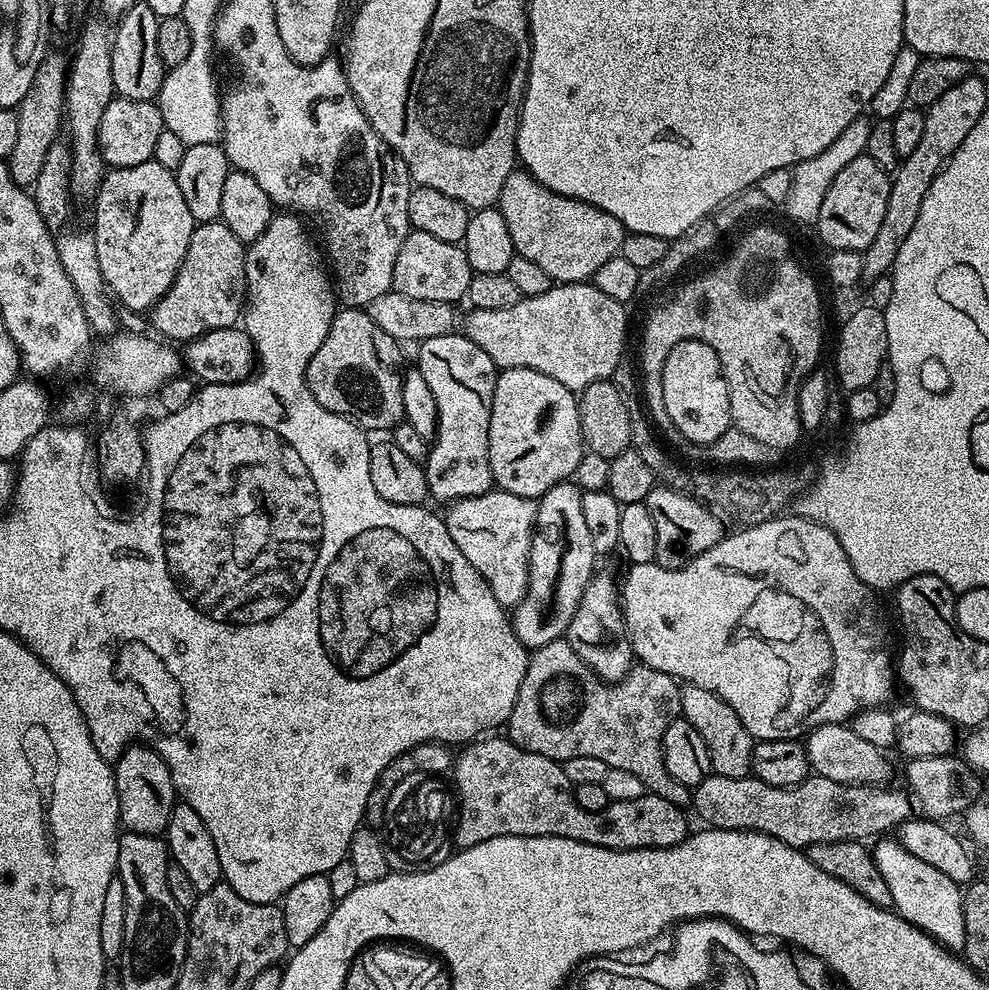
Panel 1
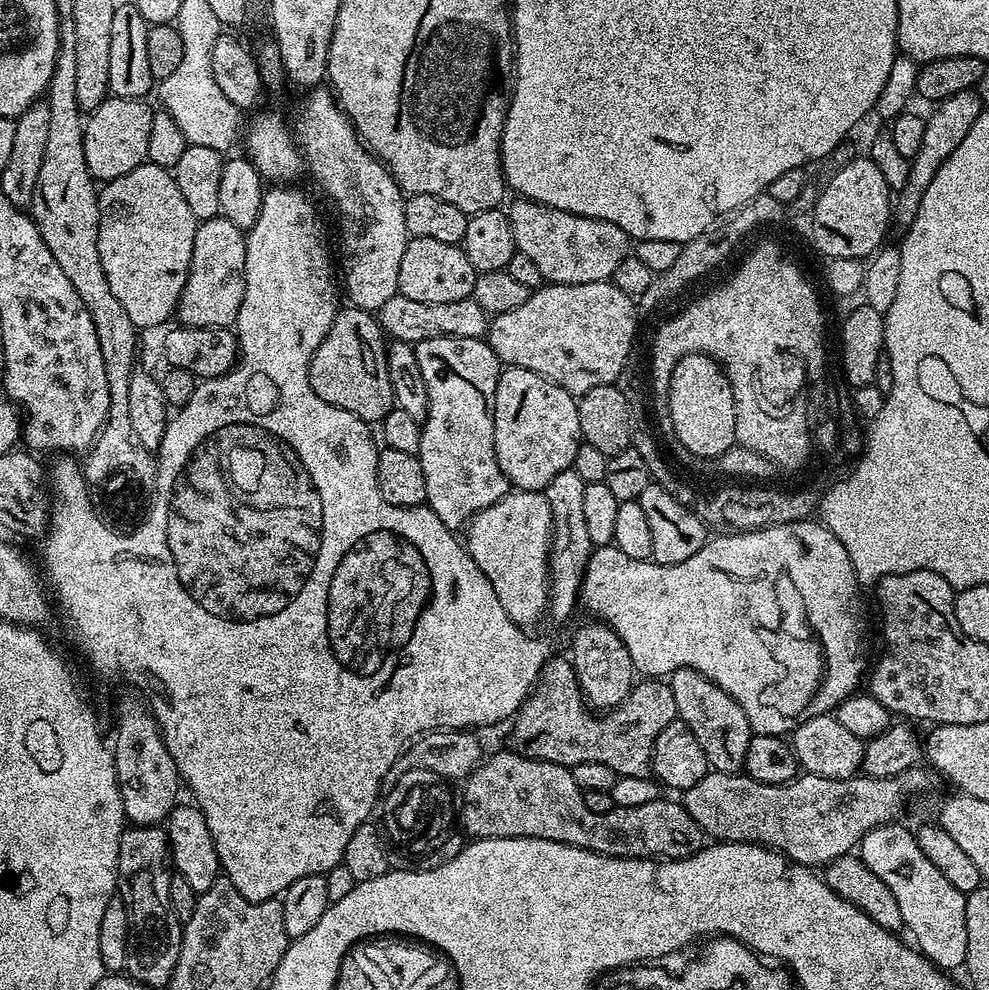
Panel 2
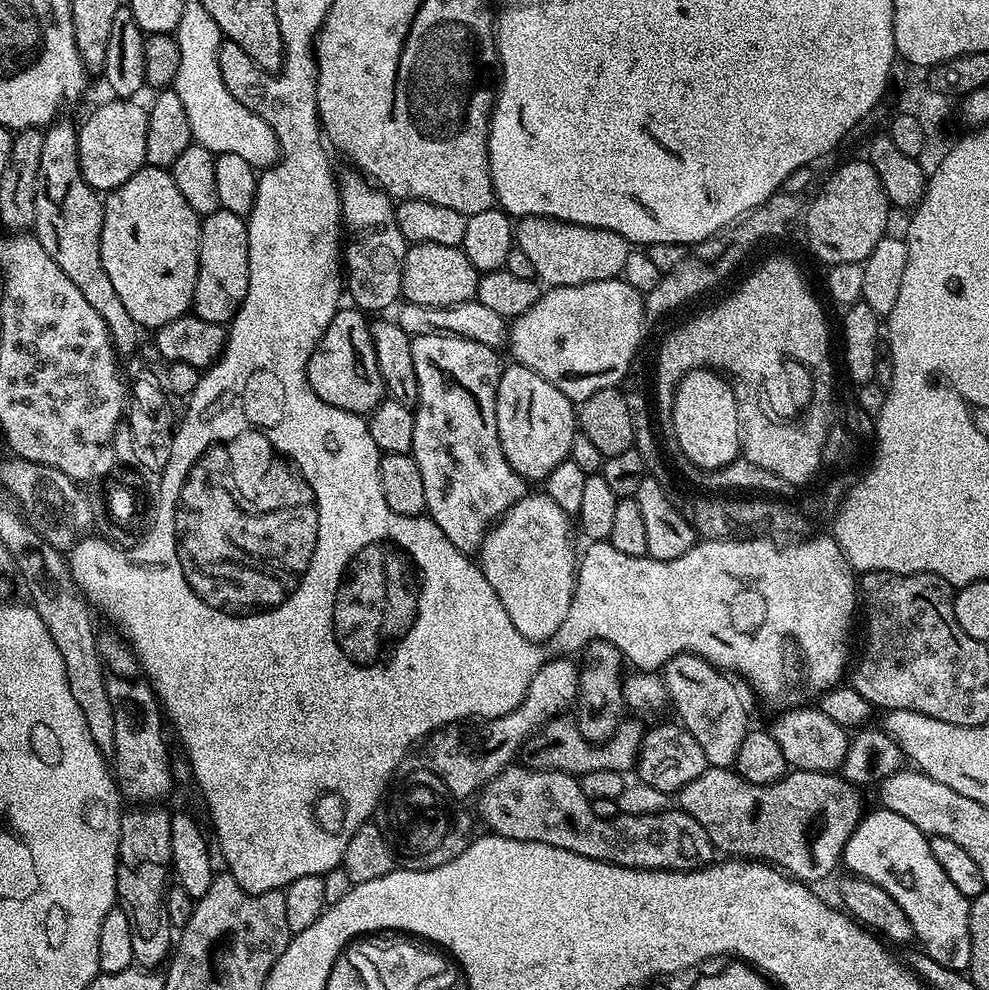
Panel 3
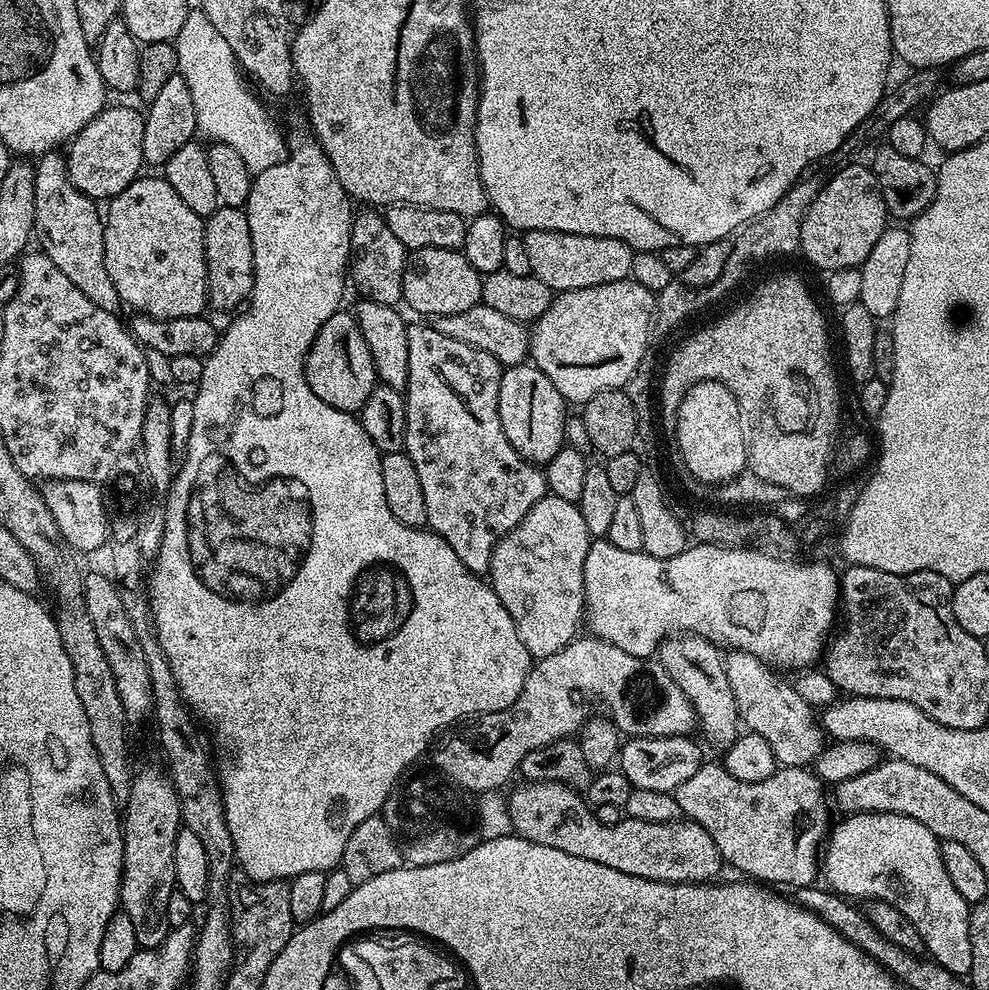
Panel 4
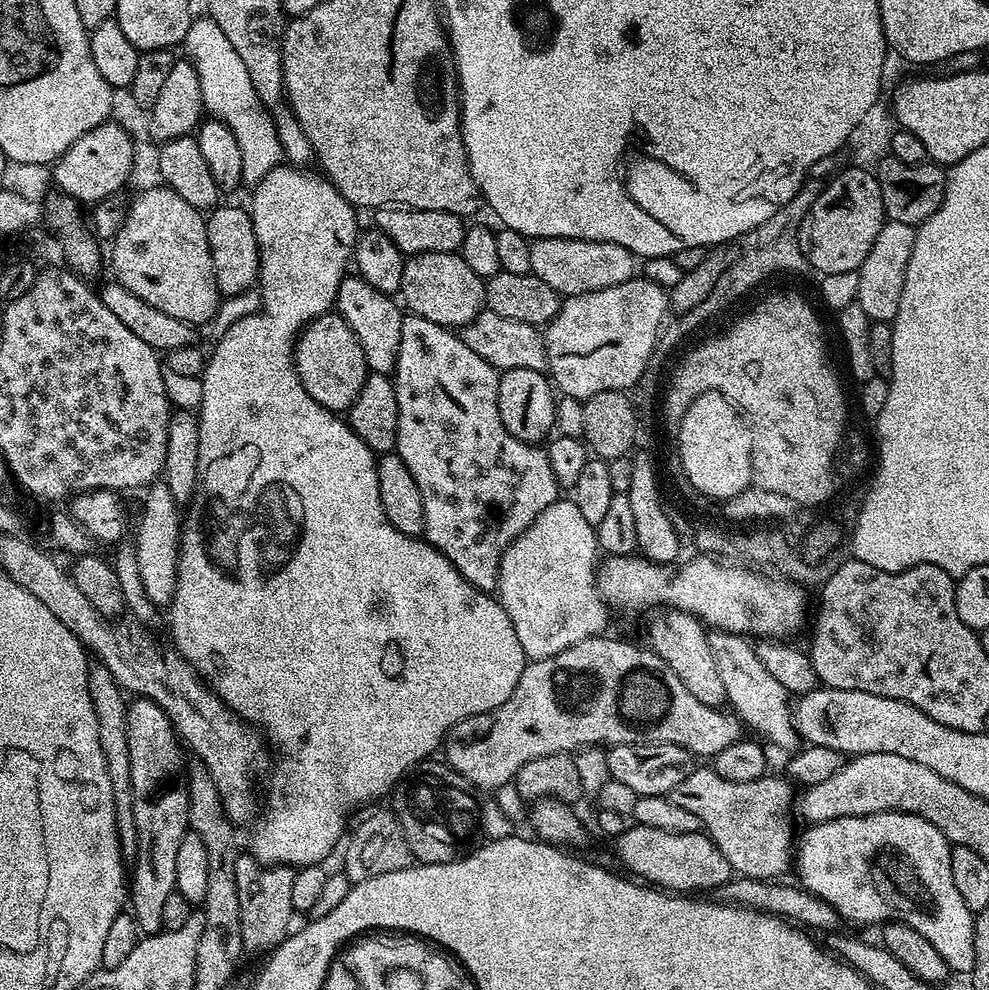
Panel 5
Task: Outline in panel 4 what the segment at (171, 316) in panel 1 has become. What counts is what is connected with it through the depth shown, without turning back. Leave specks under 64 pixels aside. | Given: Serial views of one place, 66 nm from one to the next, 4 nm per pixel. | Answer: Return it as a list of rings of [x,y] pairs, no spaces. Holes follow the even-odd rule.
[[[222,206],[204,220],[204,253],[209,305],[220,312],[239,309],[251,297],[254,286],[254,246],[250,242],[250,222],[244,208]]]

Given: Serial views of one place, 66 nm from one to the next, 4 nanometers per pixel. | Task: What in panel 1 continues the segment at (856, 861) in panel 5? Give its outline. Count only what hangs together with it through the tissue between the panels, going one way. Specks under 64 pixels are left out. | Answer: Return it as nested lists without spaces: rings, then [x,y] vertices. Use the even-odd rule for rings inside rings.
[[[880,838],[875,844],[871,849],[872,857],[886,881],[886,886],[890,886],[892,908],[899,912],[902,918],[906,918],[906,922],[918,926],[926,935],[937,940],[943,948],[956,954],[963,953],[966,942],[966,917],[962,915],[964,893],[961,885],[942,874],[942,870],[922,862],[922,858],[914,858],[914,854],[903,848],[899,839]]]

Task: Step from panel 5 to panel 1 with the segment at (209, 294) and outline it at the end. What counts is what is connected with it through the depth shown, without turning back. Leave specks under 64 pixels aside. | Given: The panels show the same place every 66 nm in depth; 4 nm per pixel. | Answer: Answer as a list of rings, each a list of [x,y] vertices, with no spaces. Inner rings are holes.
[[[153,159],[138,162],[138,166],[113,168],[105,171],[104,180],[94,193],[95,200],[94,235],[98,250],[98,266],[102,270],[107,291],[121,305],[124,303],[130,311],[147,313],[164,297],[166,290],[170,290],[182,258],[186,258],[190,234],[198,223],[186,206],[186,198],[182,198],[182,190],[178,190],[176,173]]]

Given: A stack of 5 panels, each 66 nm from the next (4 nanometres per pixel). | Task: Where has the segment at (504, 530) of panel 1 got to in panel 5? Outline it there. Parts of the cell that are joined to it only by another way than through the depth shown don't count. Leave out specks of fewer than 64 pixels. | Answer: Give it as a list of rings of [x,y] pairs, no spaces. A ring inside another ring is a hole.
[[[557,498],[553,504],[546,506],[546,510],[538,514],[536,521],[502,554],[498,603],[514,626],[516,642],[522,646],[528,660],[541,660],[562,654],[562,650],[574,646],[574,642],[582,642],[609,631],[610,608],[600,587],[596,585],[596,556],[598,557],[596,529],[590,522],[586,522],[586,518],[570,498]]]

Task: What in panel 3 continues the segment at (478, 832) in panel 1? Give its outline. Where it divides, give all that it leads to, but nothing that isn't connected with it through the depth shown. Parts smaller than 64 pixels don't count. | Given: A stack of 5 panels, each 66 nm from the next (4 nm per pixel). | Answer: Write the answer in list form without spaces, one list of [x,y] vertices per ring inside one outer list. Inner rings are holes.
[[[509,766],[485,784],[478,793],[480,816],[489,833],[505,836],[522,842],[542,842],[546,846],[558,846],[570,850],[579,856],[605,860],[608,864],[617,864],[627,868],[660,868],[663,872],[692,872],[703,868],[714,860],[714,849],[710,834],[702,830],[698,818],[671,806],[664,812],[652,814],[624,814],[607,820],[598,818],[591,810],[589,798],[582,794],[579,779],[565,772],[554,770],[534,770],[523,766]]]

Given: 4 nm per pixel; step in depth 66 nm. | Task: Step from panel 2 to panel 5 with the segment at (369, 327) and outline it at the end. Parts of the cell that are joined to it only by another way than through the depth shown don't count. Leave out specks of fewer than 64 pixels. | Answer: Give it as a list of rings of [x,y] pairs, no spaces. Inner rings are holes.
[[[325,314],[311,321],[296,338],[294,349],[296,373],[310,398],[323,408],[337,414],[347,413],[348,407],[362,390],[364,379],[369,376],[368,363],[362,354],[354,330],[339,314]]]

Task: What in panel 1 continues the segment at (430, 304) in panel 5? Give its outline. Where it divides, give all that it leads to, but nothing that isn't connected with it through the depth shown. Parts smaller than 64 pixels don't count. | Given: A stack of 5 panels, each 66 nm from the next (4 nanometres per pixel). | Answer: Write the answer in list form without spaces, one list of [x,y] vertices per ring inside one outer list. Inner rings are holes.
[[[412,230],[409,231],[406,242],[402,242],[402,250],[398,250],[398,258],[394,258],[392,291],[398,294],[406,294],[406,298],[422,298],[426,302],[442,302],[443,304],[455,305],[456,300],[463,301],[467,297],[468,287],[473,275],[472,267],[461,245],[442,242],[431,234]]]

